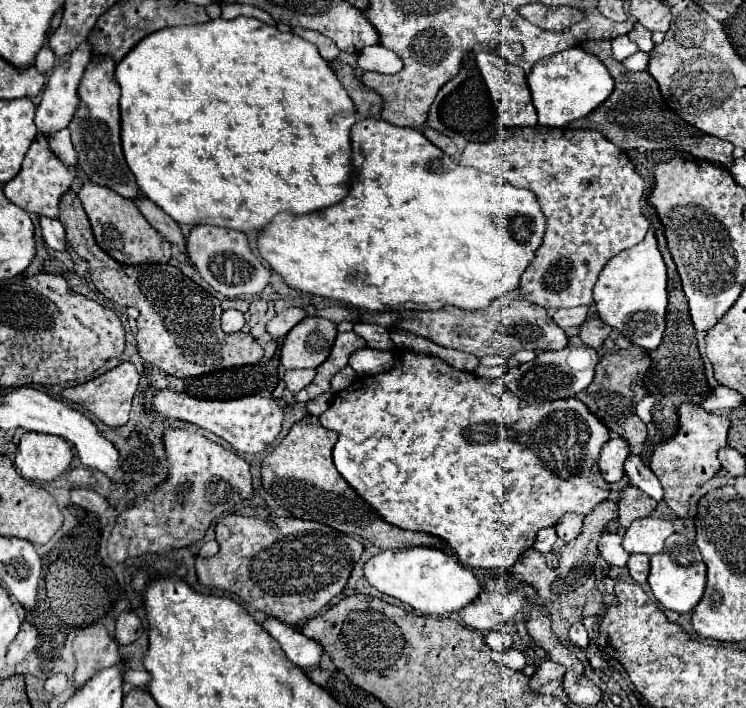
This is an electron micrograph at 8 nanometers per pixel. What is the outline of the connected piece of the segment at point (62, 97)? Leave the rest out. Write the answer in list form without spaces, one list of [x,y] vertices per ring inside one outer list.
[[[87,40],[77,48],[77,52],[71,52],[69,58],[55,68],[55,72],[51,74],[47,86],[45,86],[45,92],[43,92],[43,100],[41,104],[37,106],[37,112],[35,112],[35,124],[41,132],[49,132],[49,136],[53,132],[59,132],[61,128],[69,126],[69,122],[73,120],[77,108],[79,108],[79,94],[77,94],[77,88],[79,88],[79,82],[81,82],[81,76],[89,64],[89,58],[91,58],[91,48],[87,44]]]

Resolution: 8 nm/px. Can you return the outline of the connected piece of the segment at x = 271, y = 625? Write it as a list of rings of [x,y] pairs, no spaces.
[[[269,616],[263,622],[263,628],[281,644],[283,652],[287,654],[287,658],[293,664],[297,664],[299,668],[307,668],[307,666],[319,664],[323,648],[315,640],[309,640],[307,636],[303,636],[295,628],[287,626],[285,622],[277,620],[275,616]]]

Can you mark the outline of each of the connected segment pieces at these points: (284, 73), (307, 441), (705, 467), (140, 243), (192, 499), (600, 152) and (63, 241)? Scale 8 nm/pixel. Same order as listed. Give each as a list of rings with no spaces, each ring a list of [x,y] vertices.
[[[239,16],[235,20],[209,20],[197,26],[177,26],[153,32],[137,44],[121,64],[117,64],[115,78],[121,86],[121,142],[129,168],[135,172],[141,192],[165,210],[179,224],[213,224],[223,228],[233,228],[241,232],[263,230],[277,214],[291,212],[295,216],[311,214],[331,204],[339,204],[351,186],[351,136],[349,130],[355,124],[355,106],[347,90],[341,86],[329,62],[321,58],[317,46],[299,38],[293,32],[279,32],[275,26],[267,26],[257,18]]]
[[[305,416],[291,428],[287,438],[263,460],[263,486],[277,500],[277,504],[287,510],[287,514],[303,520],[317,520],[339,532],[361,536],[365,540],[371,540],[371,544],[381,550],[441,544],[441,540],[433,534],[403,530],[381,520],[381,516],[377,516],[377,512],[373,512],[373,508],[369,508],[369,504],[365,504],[365,500],[361,500],[361,496],[357,496],[353,488],[349,488],[349,484],[339,476],[331,460],[331,450],[335,442],[337,434],[333,430],[325,430],[315,416]]]
[[[683,404],[677,410],[677,414],[679,414],[679,432],[667,442],[655,446],[649,466],[665,490],[663,500],[667,502],[667,506],[679,518],[685,518],[689,512],[689,498],[697,492],[699,486],[709,482],[721,470],[717,452],[727,446],[729,418],[719,416],[715,412],[705,412],[703,408],[691,404]]]
[[[85,182],[81,186],[79,200],[83,204],[83,210],[87,212],[97,244],[119,264],[167,264],[171,260],[171,244],[141,216],[133,200],[125,200],[117,192],[93,182]]]
[[[167,428],[163,444],[169,462],[169,476],[165,482],[157,484],[157,490],[137,496],[119,514],[107,542],[109,558],[115,562],[151,552],[163,554],[201,542],[207,526],[233,508],[233,488],[239,492],[240,499],[249,499],[253,492],[249,464],[213,440],[189,430]]]
[[[541,126],[505,128],[501,136],[491,142],[469,142],[459,164],[503,178],[517,188],[527,188],[539,198],[543,214],[547,216],[547,232],[535,260],[521,276],[521,296],[545,310],[593,304],[593,286],[603,264],[621,250],[639,244],[649,230],[649,220],[643,214],[643,204],[649,198],[645,180],[635,172],[627,154],[599,132]]]
[[[41,216],[41,228],[43,228],[43,238],[49,248],[53,250],[67,250],[67,238],[65,238],[65,228],[59,220],[51,220]]]

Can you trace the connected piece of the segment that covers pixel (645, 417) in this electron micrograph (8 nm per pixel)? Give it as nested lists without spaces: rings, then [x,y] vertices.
[[[647,394],[639,404],[637,404],[637,416],[643,420],[643,422],[651,422],[651,408],[655,404],[655,398],[651,394]]]

